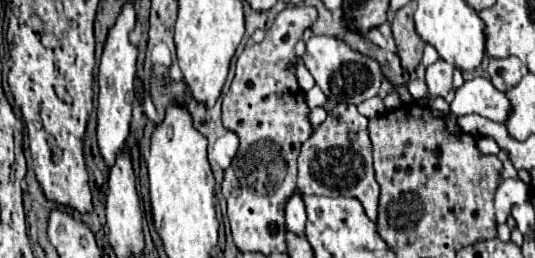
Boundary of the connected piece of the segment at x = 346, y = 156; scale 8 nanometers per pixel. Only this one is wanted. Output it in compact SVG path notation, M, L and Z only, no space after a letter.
M339 103L327 113L327 119L315 129L315 133L301 145L299 153L299 177L297 187L301 195L327 195L327 197L355 197L363 203L371 221L377 219L379 185L373 173L371 141L367 133L367 117L363 117L355 105Z

